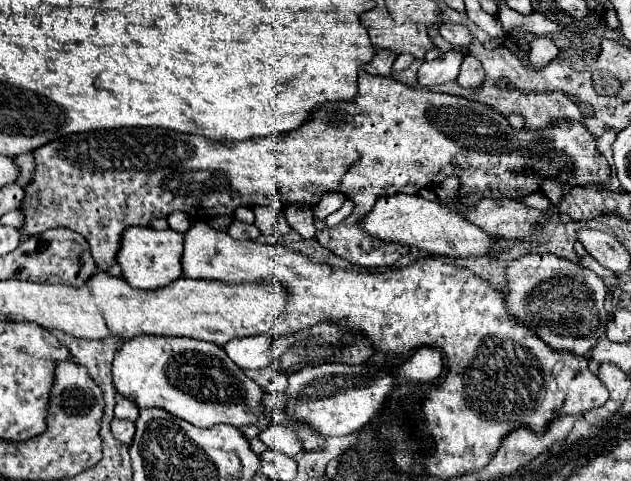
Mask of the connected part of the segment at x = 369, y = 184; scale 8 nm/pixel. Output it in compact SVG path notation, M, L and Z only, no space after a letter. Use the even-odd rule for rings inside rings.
M361 70L359 72L359 92L351 102L331 102L321 106L313 118L303 124L301 128L293 130L293 132L285 132L285 134L275 134L275 136L261 136L261 138L251 138L251 140L243 140L243 142L219 142L219 140L209 140L205 136L195 136L195 134L185 134L185 132L173 132L173 130L165 130L165 128L119 128L119 130L99 130L99 132L85 132L85 134L71 134L59 140L53 140L41 148L37 148L35 152L35 162L37 162L37 170L35 170L35 178L33 182L25 188L25 200L21 204L21 210L25 214L25 224L23 224L23 234L27 232L31 234L39 234L43 230L49 228L71 228L75 232L79 232L91 246L91 254L93 260L97 264L99 270L107 270L115 264L115 256L117 250L121 246L121 232L129 226L147 226L153 218L167 218L169 214L181 210L187 212L191 218L213 218L213 216L221 216L221 214L233 214L235 208L239 206L257 206L257 204L273 204L277 200L287 202L287 204L307 204L307 206L315 206L321 196L325 192L343 192L347 196L351 196L353 186L355 186L355 212L349 214L345 220L339 225L332 228L325 228L316 235L316 240L331 250L333 254L359 264L359 266L367 266L367 268L377 268L377 266L393 266L401 256L405 256L409 250L405 250L405 246L393 246L393 242L383 242L380 239L372 237L367 233L362 232L357 227L357 222L365 218L365 214L369 214L369 210L373 208L373 202L377 202L379 196L391 196L391 194L415 194L421 188L433 188L435 186L435 178L447 178L447 176L459 176L461 180L469 178L469 186L459 186L459 200L463 206L471 208L475 206L481 198L519 198L519 196L527 196L535 190L541 188L541 180L555 180L559 184L567 184L567 186L585 186L585 184L607 184L611 180L611 166L609 162L601 156L601 152L597 150L595 138L585 130L583 122L557 122L557 126L549 126L549 130L527 130L527 128L513 128L509 124L509 120L499 114L497 110L493 110L491 106L485 106L481 102L475 100L467 100L461 96L451 96L451 94L439 94L439 92L431 92L427 88L411 88L403 82L397 82L393 78L387 76L371 76L369 72ZM355 168L355 180L345 182L345 176L349 170Z

